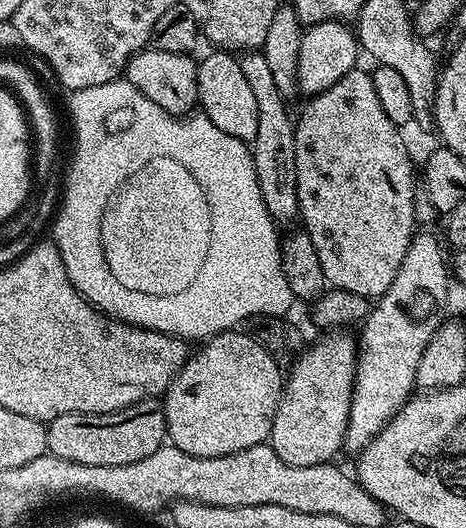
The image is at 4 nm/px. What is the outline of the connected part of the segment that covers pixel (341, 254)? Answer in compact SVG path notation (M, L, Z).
M354 69L347 74L331 89L323 93L312 96L309 103L298 114L295 119L293 132L295 133L295 169L297 170L297 192L299 193L300 222L305 222L304 234L311 237L311 245L315 245L315 253L319 253L319 265L323 265L326 284L330 288L347 293L355 293L366 297L380 297L399 273L403 265L403 257L407 257L407 249L411 245L415 228L418 226L415 209L416 199L419 196L417 190L413 188L413 159L409 156L409 147L405 144L405 139L401 136L402 128L387 117L383 111L383 105L379 105L379 97L375 95L375 85L372 74L368 70Z

